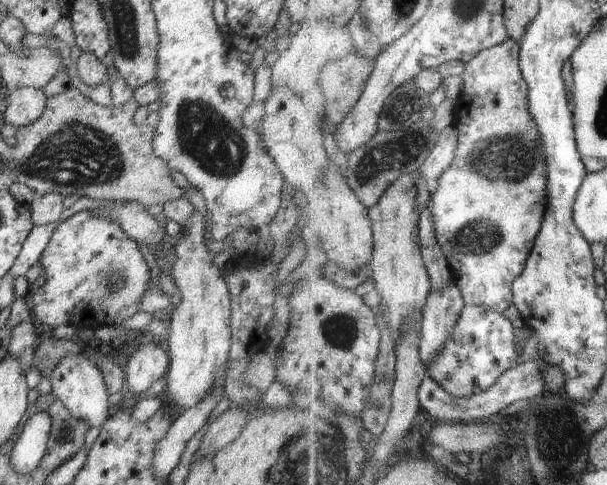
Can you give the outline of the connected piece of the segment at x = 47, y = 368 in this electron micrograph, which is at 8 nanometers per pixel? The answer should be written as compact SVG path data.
M50 337L40 343L39 349L35 351L32 365L41 373L42 377L49 378L61 357L77 355L77 353L82 353L82 351L75 341L63 341Z

